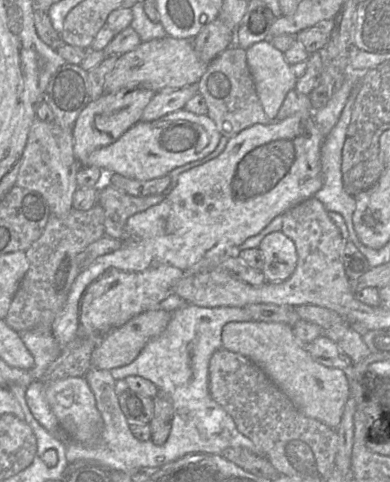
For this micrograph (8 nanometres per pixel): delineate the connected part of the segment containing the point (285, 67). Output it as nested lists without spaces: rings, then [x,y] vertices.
[[[270,41],[252,45],[246,54],[263,109],[270,120],[275,120],[286,95],[295,89],[298,78],[285,54]]]

